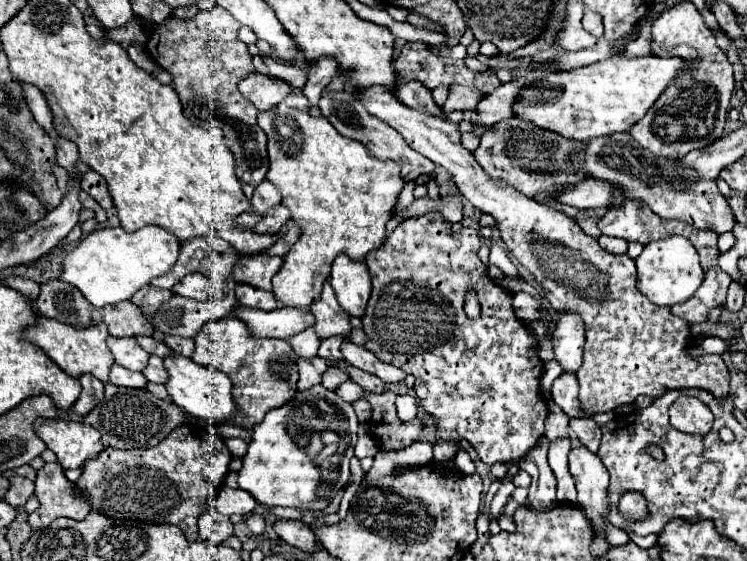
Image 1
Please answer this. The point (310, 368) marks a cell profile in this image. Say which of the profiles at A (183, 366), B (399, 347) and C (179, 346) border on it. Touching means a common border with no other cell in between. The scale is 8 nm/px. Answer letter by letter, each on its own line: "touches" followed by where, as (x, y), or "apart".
A: apart
B: apart
C: apart

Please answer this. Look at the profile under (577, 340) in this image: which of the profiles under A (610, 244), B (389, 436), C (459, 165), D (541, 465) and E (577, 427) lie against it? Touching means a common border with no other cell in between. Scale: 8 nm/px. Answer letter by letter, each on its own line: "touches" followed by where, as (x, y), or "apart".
A: apart
B: apart
C: touches (584, 334)
D: apart
E: apart

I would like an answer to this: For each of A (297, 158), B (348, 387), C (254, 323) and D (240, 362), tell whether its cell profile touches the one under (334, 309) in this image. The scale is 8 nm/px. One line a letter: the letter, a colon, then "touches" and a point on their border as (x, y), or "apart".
A: touches (320, 293)
B: apart
C: touches (313, 317)
D: apart

